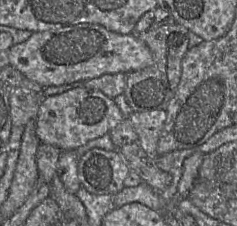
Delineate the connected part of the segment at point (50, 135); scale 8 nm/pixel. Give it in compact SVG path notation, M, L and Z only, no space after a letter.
M73 88L64 93L41 97L35 119L35 133L41 143L60 150L76 150L88 141L110 132L125 117L112 98L96 89Z

